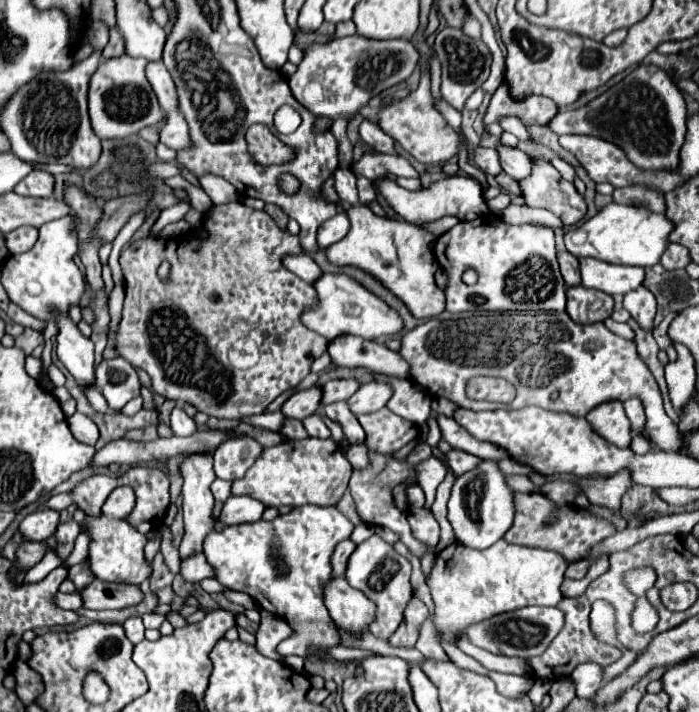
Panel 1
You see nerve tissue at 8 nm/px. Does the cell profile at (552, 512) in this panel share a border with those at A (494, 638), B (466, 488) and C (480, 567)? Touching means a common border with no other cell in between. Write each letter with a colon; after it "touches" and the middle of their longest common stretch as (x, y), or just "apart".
A: apart
B: touches (513, 515)
C: touches (538, 547)

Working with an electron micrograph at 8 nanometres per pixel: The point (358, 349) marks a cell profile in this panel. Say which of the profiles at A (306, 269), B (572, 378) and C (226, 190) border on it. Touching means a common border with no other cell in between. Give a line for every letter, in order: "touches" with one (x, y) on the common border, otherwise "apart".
A: apart
B: touches (405, 361)
C: apart

